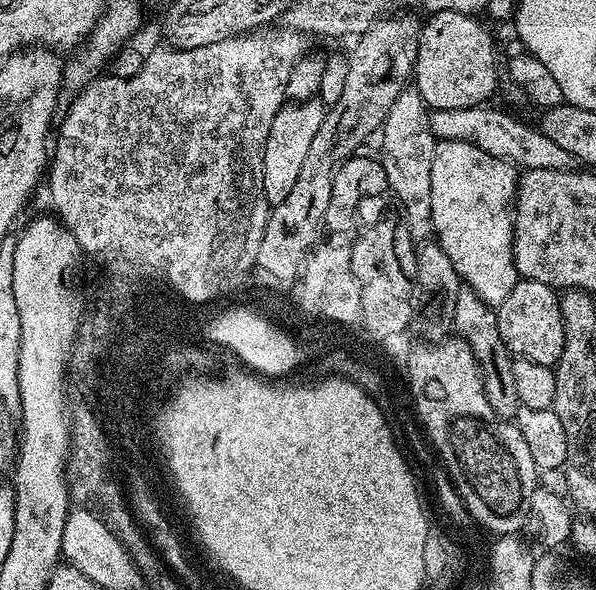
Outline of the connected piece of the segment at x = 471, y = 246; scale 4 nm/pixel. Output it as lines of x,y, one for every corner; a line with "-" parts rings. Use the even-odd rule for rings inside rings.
441,140
431,162
433,236
461,277
464,287
470,288
482,302
490,306
501,304
519,279
513,262
513,206
518,179
518,169
512,164
465,141

